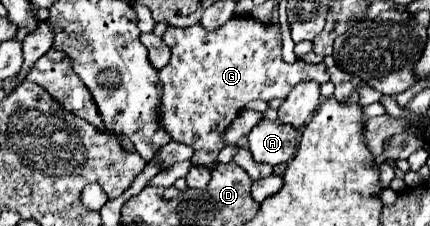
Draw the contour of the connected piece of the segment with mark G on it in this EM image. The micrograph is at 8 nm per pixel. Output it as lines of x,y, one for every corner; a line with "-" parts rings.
233,16
221,28
205,30
201,24
189,28
169,26
163,34
163,42
171,48
171,60
165,68
159,70
159,80
163,84
159,122
169,132
171,140
179,140
193,148
191,162
195,166
213,168
217,154
225,148
223,136
233,118
251,102
251,100
273,100
285,98
291,88
303,80
315,80
319,84
329,82
325,64
307,64
297,58
293,64
287,64
281,56
281,24
263,24
253,16

